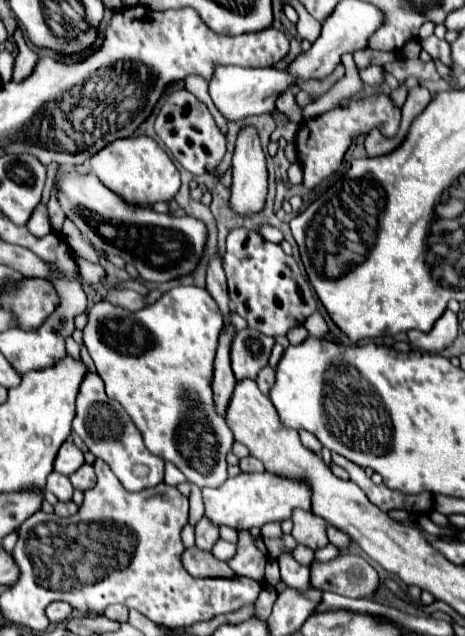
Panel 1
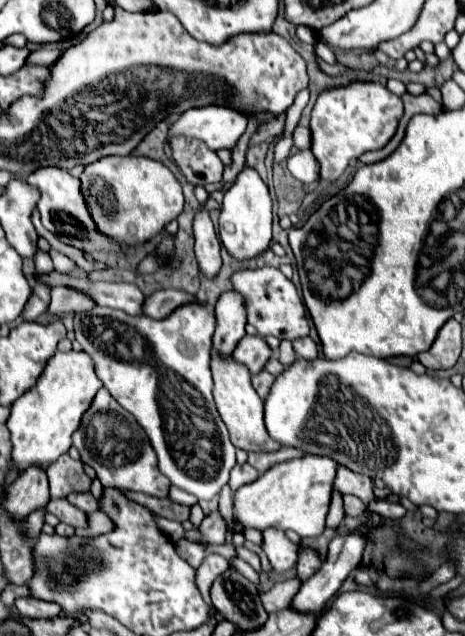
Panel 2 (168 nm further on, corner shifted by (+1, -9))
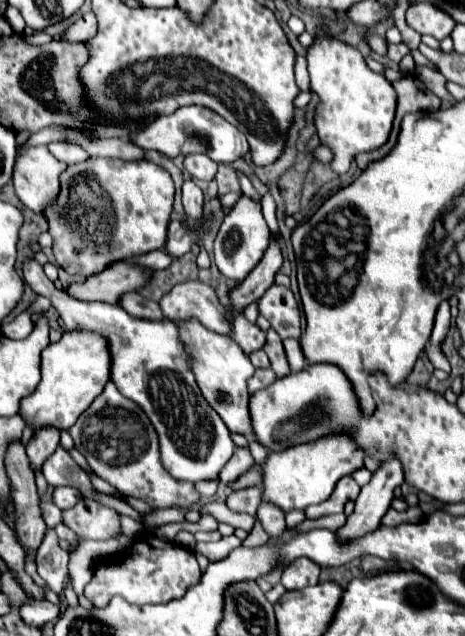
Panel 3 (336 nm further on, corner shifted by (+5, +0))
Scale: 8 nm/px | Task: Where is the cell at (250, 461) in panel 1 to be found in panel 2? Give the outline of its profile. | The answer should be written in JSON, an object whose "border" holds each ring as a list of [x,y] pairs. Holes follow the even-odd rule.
{"border":[[[244,463],[244,465],[236,465],[236,467],[232,469],[228,485],[230,485],[232,491],[236,491],[240,485],[248,485],[248,483],[252,483],[252,481],[256,481],[256,479],[258,479],[258,471],[256,471],[252,465]]]}

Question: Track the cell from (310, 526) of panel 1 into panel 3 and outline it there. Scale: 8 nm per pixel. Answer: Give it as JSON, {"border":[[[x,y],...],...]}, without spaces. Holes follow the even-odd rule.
{"border":[[[298,558],[292,564],[288,564],[288,568],[284,568],[280,582],[286,586],[286,590],[300,590],[318,584],[318,576],[320,566],[316,562],[308,558]]]}

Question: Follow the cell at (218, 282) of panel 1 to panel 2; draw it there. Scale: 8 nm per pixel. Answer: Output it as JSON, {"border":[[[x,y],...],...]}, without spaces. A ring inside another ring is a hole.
{"border":[[[200,205],[200,209],[194,215],[194,239],[196,239],[196,259],[200,269],[208,275],[214,277],[220,271],[222,259],[220,259],[220,241],[216,237],[212,219],[208,215],[208,211],[204,209],[204,205]]]}

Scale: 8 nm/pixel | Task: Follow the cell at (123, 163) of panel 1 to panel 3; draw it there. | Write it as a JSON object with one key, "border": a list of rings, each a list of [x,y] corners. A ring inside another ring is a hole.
{"border":[[[92,156],[82,164],[72,164],[60,178],[58,202],[48,208],[46,218],[50,234],[54,238],[54,256],[58,264],[74,278],[84,280],[96,272],[102,272],[108,264],[122,258],[132,258],[150,250],[160,250],[166,240],[166,228],[170,222],[174,204],[174,182],[170,174],[148,160],[118,160]]]}

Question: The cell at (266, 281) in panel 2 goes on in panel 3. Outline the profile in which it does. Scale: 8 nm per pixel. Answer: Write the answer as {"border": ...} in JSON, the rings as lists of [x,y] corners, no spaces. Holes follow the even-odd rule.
{"border":[[[272,284],[258,300],[258,314],[264,316],[280,338],[300,338],[300,310],[298,302],[288,286]]]}

